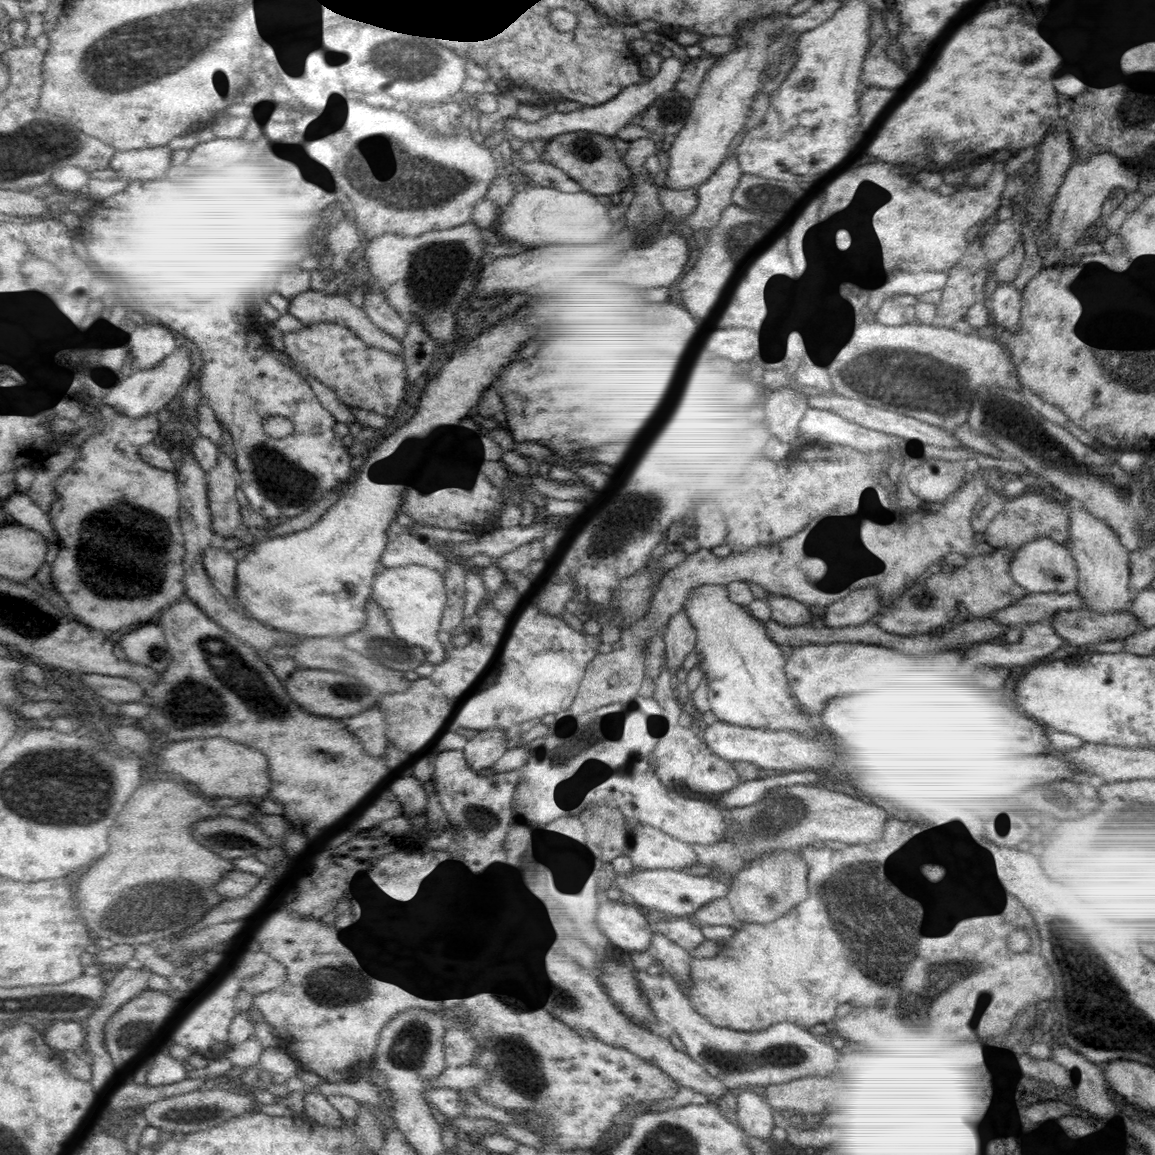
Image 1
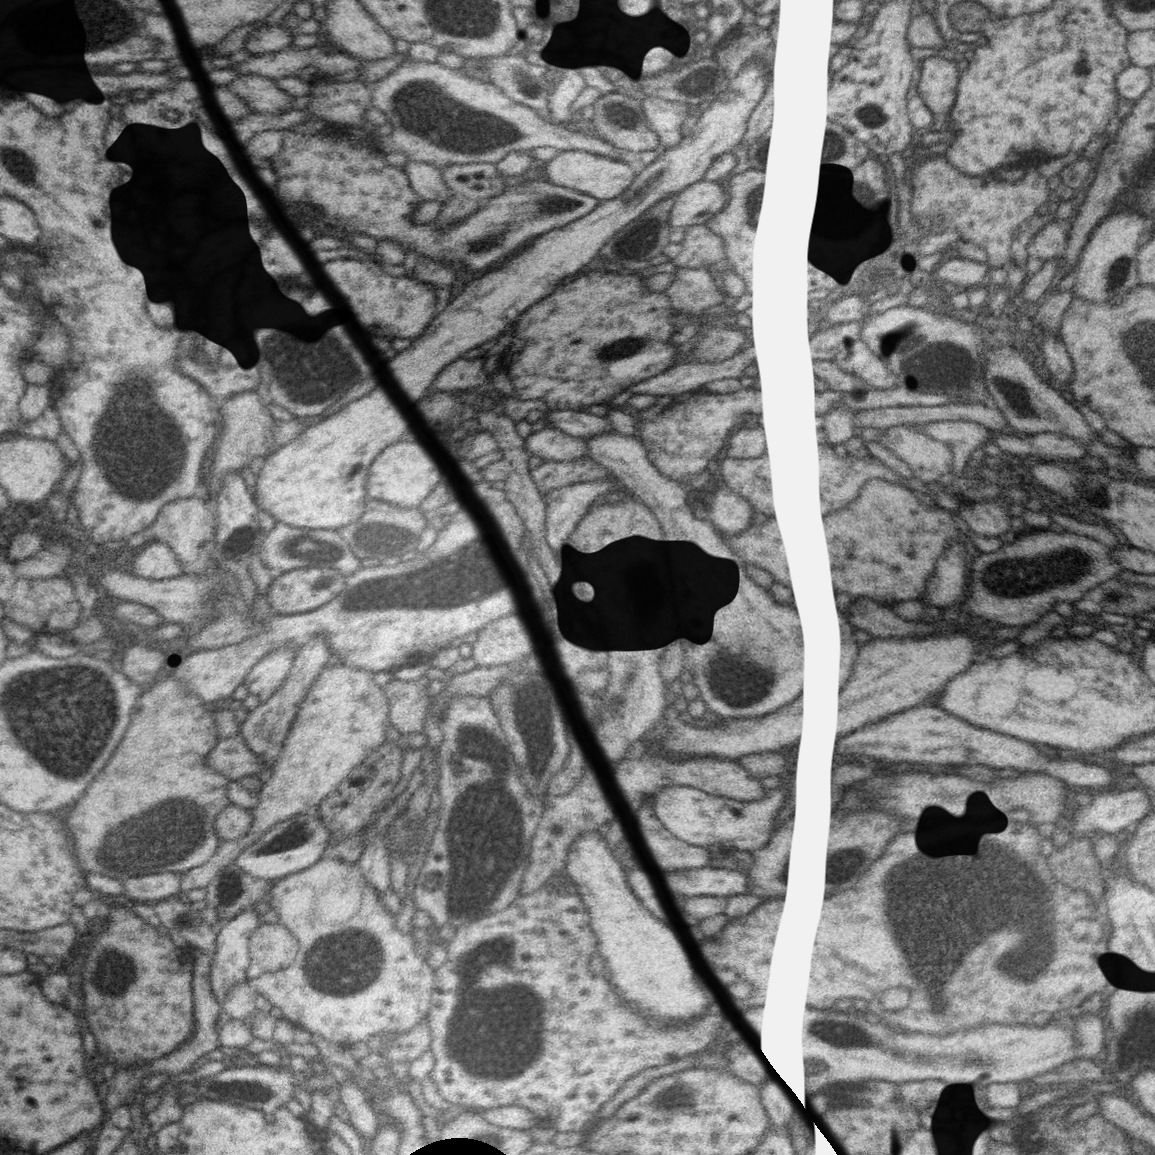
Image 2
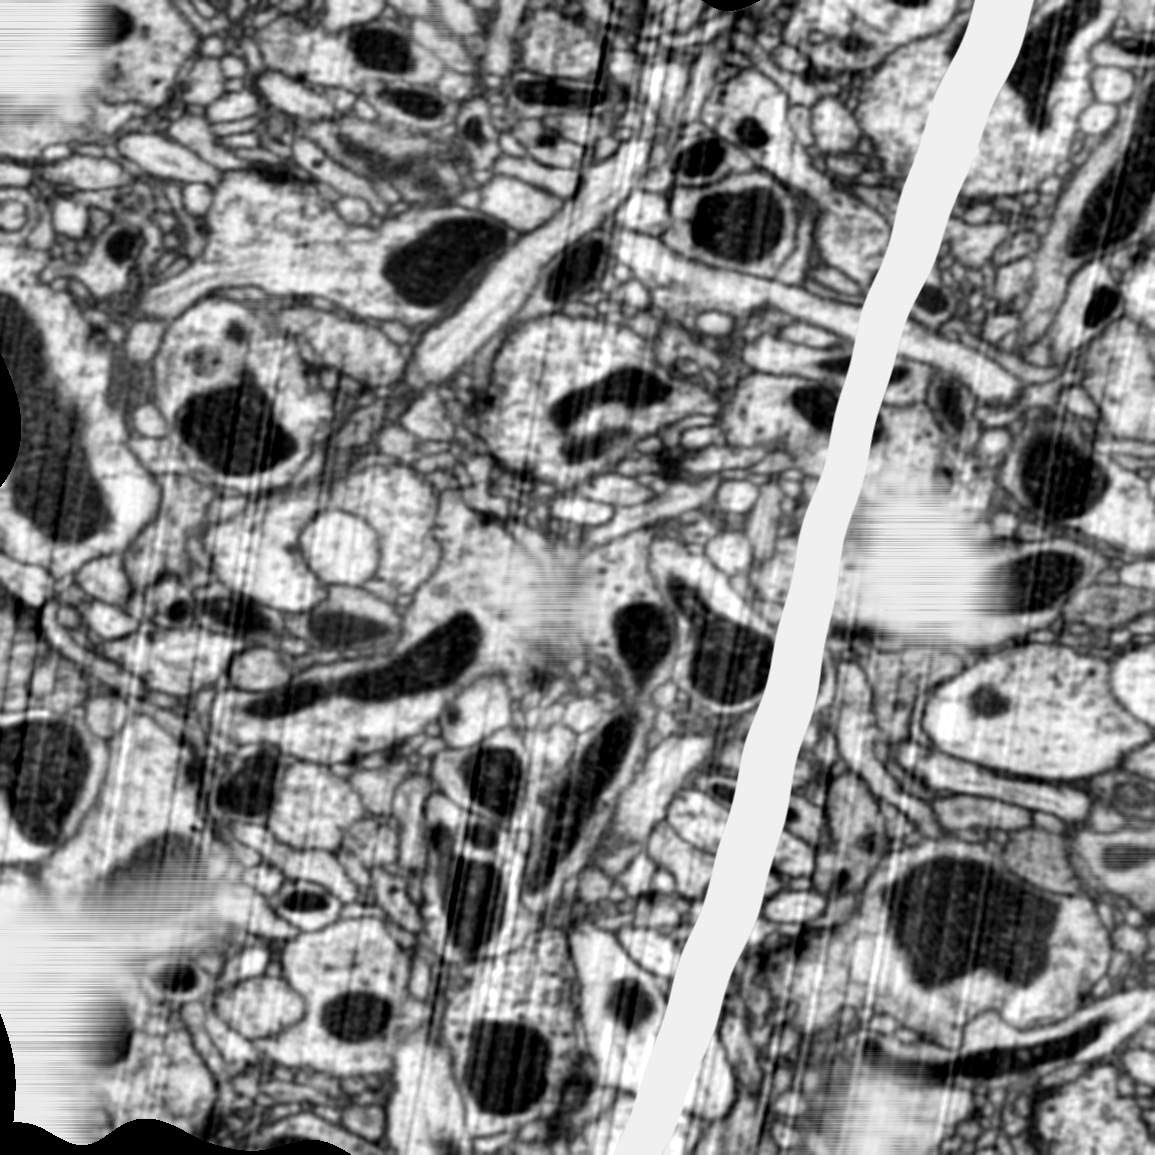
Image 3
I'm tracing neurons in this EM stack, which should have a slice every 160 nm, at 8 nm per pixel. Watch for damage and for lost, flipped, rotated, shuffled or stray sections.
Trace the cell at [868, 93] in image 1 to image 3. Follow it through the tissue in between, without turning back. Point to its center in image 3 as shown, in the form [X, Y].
[836, 129]

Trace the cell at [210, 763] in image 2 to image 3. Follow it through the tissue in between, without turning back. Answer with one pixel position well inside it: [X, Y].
[322, 868]

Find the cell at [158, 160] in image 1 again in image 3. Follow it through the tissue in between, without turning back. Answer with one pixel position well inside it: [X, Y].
[157, 156]

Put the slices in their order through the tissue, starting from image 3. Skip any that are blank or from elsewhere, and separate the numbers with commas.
3, 2, 1

